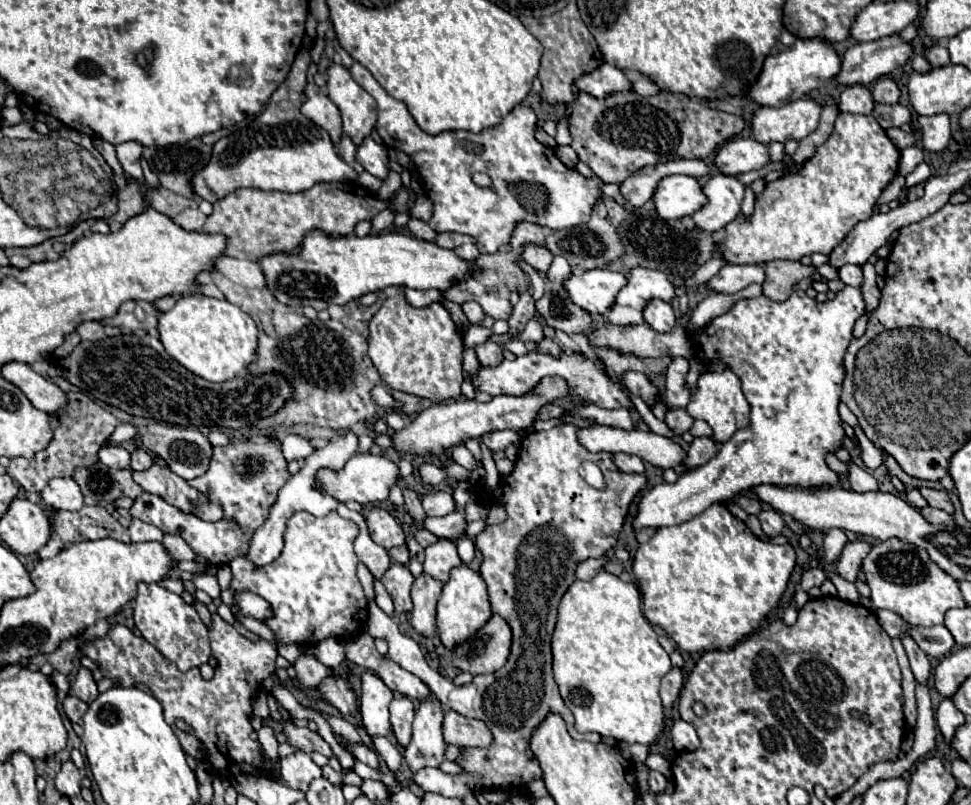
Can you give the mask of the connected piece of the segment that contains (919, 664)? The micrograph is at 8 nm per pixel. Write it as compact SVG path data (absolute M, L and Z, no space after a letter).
M903 638L903 646L905 646L905 652L909 656L909 666L913 670L913 676L919 684L927 684L929 680L929 674L931 674L931 666L929 666L929 660L927 656L919 650L919 646L913 642L913 638Z

